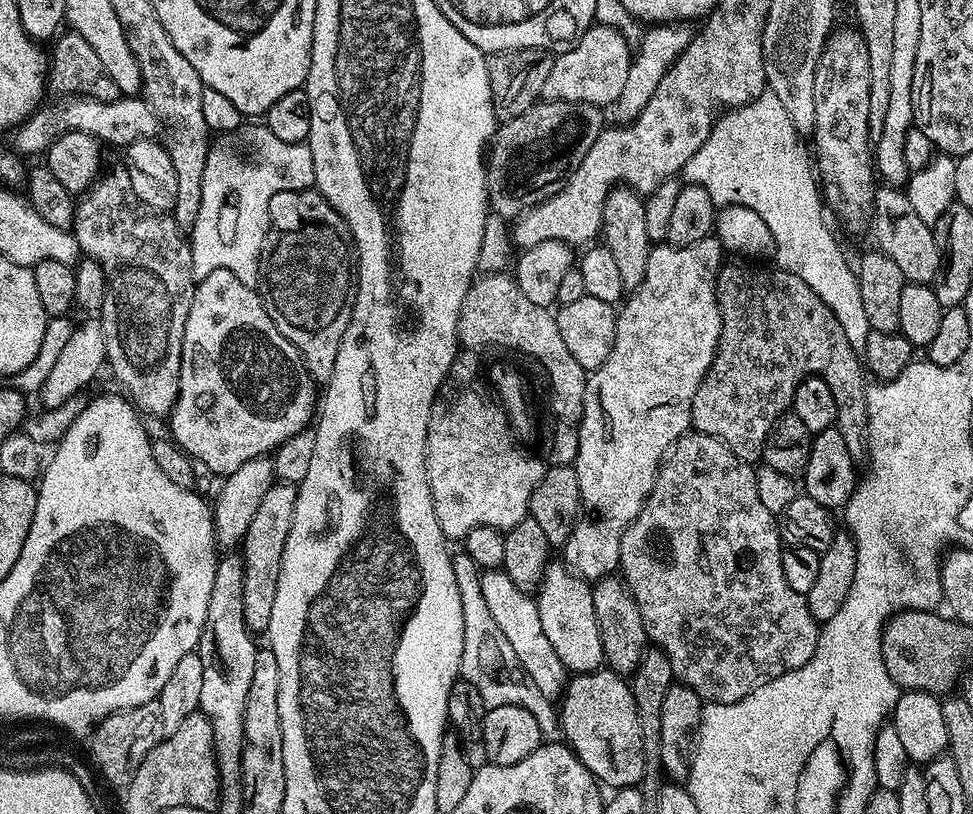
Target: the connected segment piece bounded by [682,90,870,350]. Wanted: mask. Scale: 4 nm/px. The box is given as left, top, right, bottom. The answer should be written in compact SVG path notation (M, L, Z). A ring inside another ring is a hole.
M765 90L758 99L725 111L717 119L710 138L706 138L694 158L686 162L682 176L689 184L701 184L718 206L737 204L754 210L754 214L770 226L770 234L774 234L775 267L802 278L802 282L830 306L846 334L846 342L860 350L870 327L862 308L857 273L852 264L848 265L828 225L818 176L809 149L807 152L803 143L782 102Z

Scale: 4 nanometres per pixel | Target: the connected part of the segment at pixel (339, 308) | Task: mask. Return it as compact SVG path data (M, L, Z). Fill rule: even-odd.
M315 187L306 188L303 192L276 192L270 202L268 223L268 233L264 243L260 245L260 274L258 277L259 283L261 285L264 283L264 288L262 287L262 299L266 306L266 314L270 314L274 326L278 326L278 330L282 330L285 338L299 350L301 358L304 359L306 370L312 374L312 379L317 382L327 382L334 374L334 358L338 358L338 346L346 334L346 326L352 321L352 307L356 301L358 261L352 242L352 235L346 226L346 222L332 209L330 202L326 202L326 198L322 198L322 194L317 192Z

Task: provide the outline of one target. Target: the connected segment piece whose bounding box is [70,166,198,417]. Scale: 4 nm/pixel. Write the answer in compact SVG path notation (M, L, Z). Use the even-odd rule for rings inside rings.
M118 166L109 176L107 174L101 175L96 183L75 201L75 216L70 231L76 236L81 253L89 260L98 260L100 267L104 270L106 287L104 290L104 301L98 309L98 319L104 331L104 337L106 338L107 367L109 369L112 367L112 372L116 375L117 382L125 388L123 391L126 393L127 399L131 400L133 405L145 417L167 417L171 413L172 407L175 406L176 399L178 398L180 363L182 362L182 338L186 330L186 318L190 314L190 302L194 302L194 294L196 293L198 283L196 277L192 275L192 246L189 237L185 233L184 236L180 233L183 232L181 225L177 224L171 215L156 212L139 200L138 194L131 189L130 178L124 166Z

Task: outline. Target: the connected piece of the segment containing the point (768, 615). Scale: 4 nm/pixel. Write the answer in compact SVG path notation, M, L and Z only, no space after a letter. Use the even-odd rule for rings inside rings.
M689 430L672 445L670 451L665 455L660 471L656 474L656 481L650 490L650 494L644 500L642 510L638 514L638 518L634 518L634 522L630 522L630 526L624 529L622 534L622 542L620 543L620 567L619 575L628 584L630 594L634 594L634 602L638 602L638 610L642 614L642 622L644 629L648 635L649 641L655 647L662 649L666 654L666 658L670 658L670 666L672 667L672 675L677 681L686 686L690 686L690 690L694 690L701 698L701 701L709 704L729 704L730 702L738 702L742 698L746 698L746 694L750 694L760 684L765 684L768 680L778 678L782 674L786 674L790 670L798 670L798 666L806 666L806 662L810 662L810 658L814 654L814 650L818 646L818 638L820 637L821 625L810 614L810 606L808 605L807 596L798 594L794 590L790 590L790 586L786 586L786 574L782 574L782 547L781 525L778 523L777 517L770 510L766 510L762 498L758 498L758 482L756 481L756 468L751 463L742 458L738 458L738 454L734 454L734 450L730 450L722 441L713 436L707 436L695 430Z

